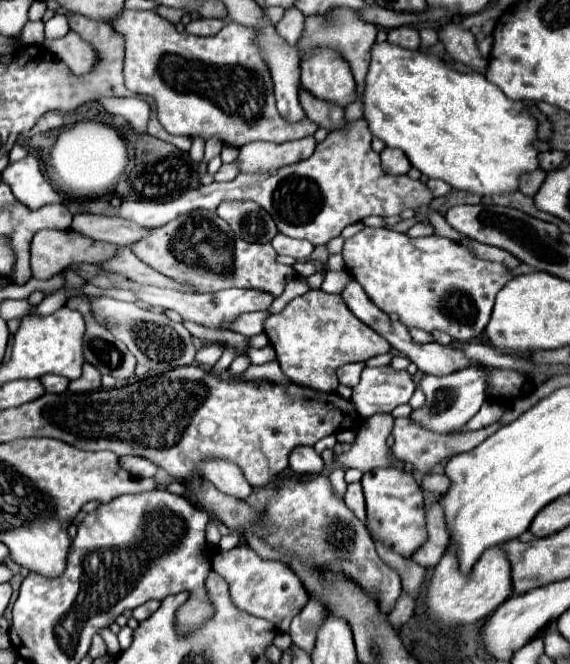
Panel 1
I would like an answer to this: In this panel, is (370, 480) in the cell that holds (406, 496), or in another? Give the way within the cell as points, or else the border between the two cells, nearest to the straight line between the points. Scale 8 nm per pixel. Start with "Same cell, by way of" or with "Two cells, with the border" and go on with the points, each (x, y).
Same cell, by way of (386, 488)

